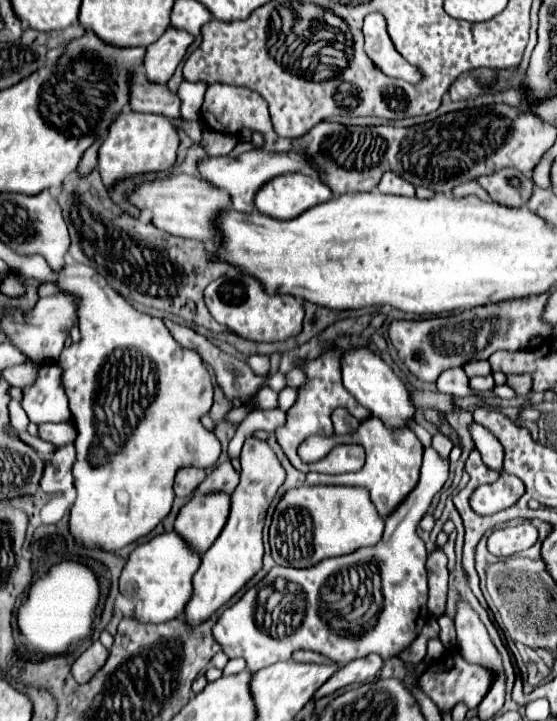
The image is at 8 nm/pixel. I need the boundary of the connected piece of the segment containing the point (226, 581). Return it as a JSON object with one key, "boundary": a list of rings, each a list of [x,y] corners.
{"boundary":[[[250,435],[244,441],[242,455],[242,477],[234,493],[230,495],[230,515],[228,521],[214,541],[214,545],[202,555],[202,563],[192,581],[192,597],[184,609],[184,623],[188,627],[198,627],[200,623],[208,621],[212,613],[216,613],[222,605],[226,605],[262,567],[262,527],[266,519],[268,505],[276,495],[278,487],[284,483],[284,469],[276,459],[274,451],[268,447],[266,441]]]}

